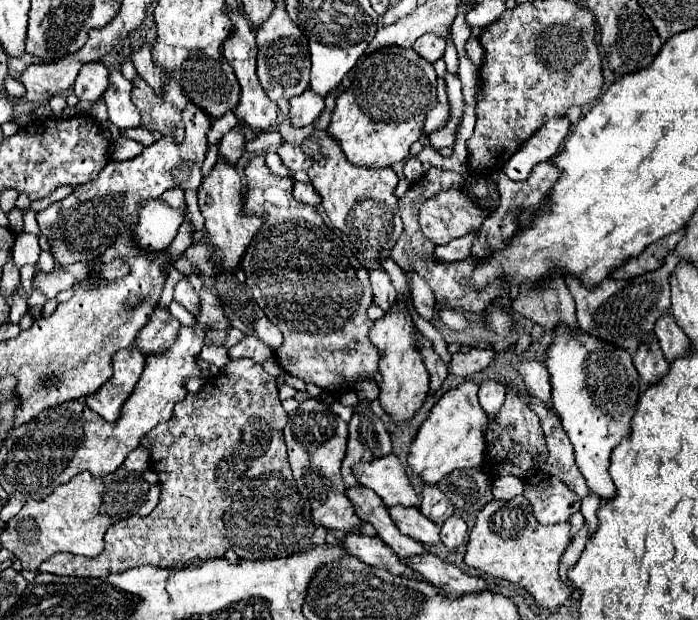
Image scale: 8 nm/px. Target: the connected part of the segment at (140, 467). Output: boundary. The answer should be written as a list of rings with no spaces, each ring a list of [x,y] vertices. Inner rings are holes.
[[[137,447],[135,451],[129,453],[129,457],[125,459],[123,465],[125,465],[129,471],[147,471],[147,469],[149,469],[149,455],[147,455],[141,447]]]

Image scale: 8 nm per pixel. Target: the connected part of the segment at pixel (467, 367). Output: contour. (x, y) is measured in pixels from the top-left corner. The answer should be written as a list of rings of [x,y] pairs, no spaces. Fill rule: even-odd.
[[[471,349],[469,353],[459,351],[451,355],[449,369],[453,375],[461,379],[469,379],[475,373],[485,371],[493,359],[495,359],[495,349]]]

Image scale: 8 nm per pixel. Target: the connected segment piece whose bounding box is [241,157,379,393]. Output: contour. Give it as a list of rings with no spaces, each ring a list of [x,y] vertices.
[[[253,157],[243,171],[245,181],[245,203],[243,213],[257,215],[265,223],[259,233],[247,245],[247,251],[241,261],[245,271],[245,281],[253,291],[253,299],[263,309],[267,319],[277,325],[283,333],[283,345],[275,351],[275,359],[285,373],[313,383],[325,391],[341,393],[349,391],[359,377],[369,377],[377,373],[379,353],[371,345],[367,333],[373,321],[367,317],[367,309],[373,301],[369,271],[359,265],[359,259],[353,257],[351,249],[323,223],[315,207],[299,203],[293,199],[293,179],[281,179],[265,167],[263,157]]]

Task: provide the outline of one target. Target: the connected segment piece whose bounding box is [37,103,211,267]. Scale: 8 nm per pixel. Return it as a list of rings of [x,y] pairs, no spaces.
[[[189,103],[183,109],[183,121],[185,141],[181,145],[177,145],[173,137],[165,135],[129,161],[109,161],[95,181],[75,187],[63,201],[57,201],[37,213],[39,229],[49,239],[61,267],[101,257],[125,229],[133,229],[137,225],[137,207],[141,201],[159,199],[173,187],[181,187],[185,191],[201,185],[201,165],[207,153],[207,131],[211,127],[211,119],[207,119],[207,113]]]

